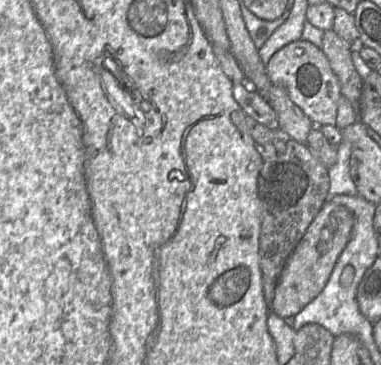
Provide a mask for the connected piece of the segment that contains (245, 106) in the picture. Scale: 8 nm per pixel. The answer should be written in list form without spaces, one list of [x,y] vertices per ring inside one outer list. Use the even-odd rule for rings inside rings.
[[[233,83],[233,96],[247,116],[254,118],[271,130],[279,129],[275,111],[248,83]]]

